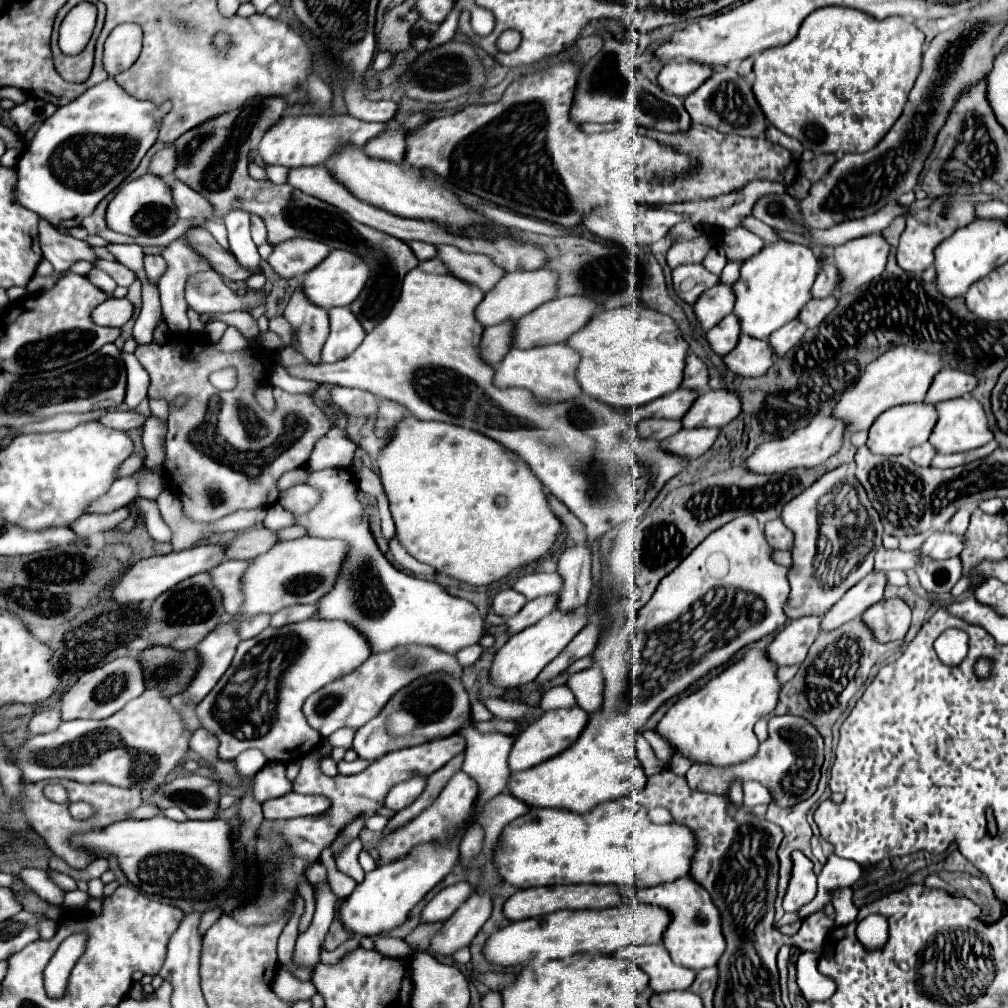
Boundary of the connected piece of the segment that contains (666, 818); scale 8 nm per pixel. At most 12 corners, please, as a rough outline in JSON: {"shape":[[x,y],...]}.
{"shape":[[665,808],[647,810],[651,822],[667,824],[671,814]]}

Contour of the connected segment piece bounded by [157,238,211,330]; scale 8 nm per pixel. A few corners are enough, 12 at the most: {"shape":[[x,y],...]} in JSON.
{"shape":[[183,238],[163,250],[159,278],[165,322],[189,330],[187,278],[211,264]]}

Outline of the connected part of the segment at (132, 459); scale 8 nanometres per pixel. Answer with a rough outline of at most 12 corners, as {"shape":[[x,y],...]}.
{"shape":[[129,456],[121,464],[117,478],[129,476],[141,464],[143,456]]}

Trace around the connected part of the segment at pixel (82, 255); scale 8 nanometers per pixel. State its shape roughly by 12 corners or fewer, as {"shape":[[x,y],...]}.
{"shape":[[39,222],[43,258],[55,272],[99,256],[89,242],[65,236]]}

